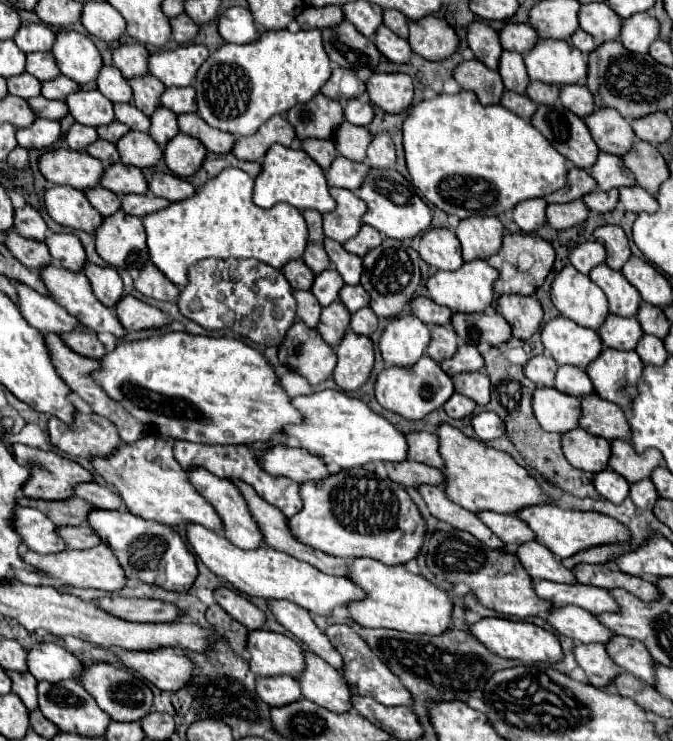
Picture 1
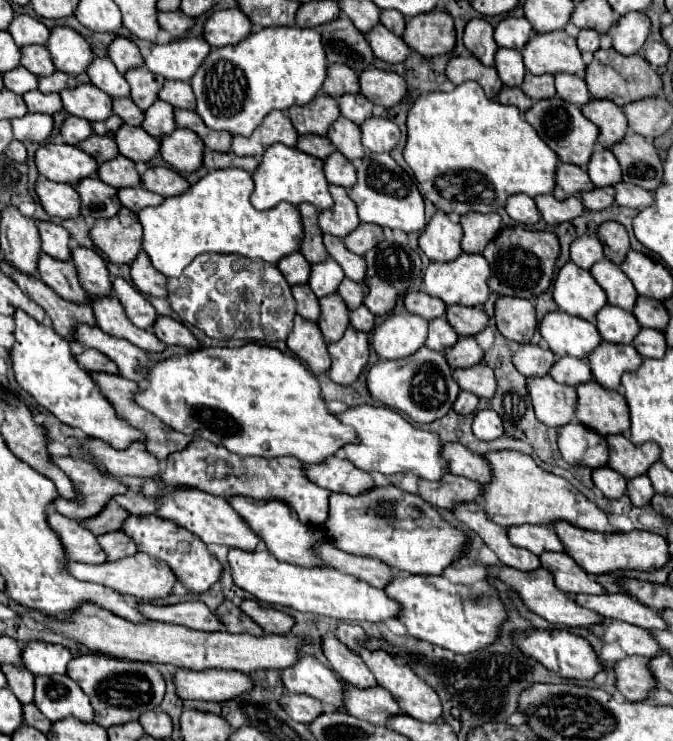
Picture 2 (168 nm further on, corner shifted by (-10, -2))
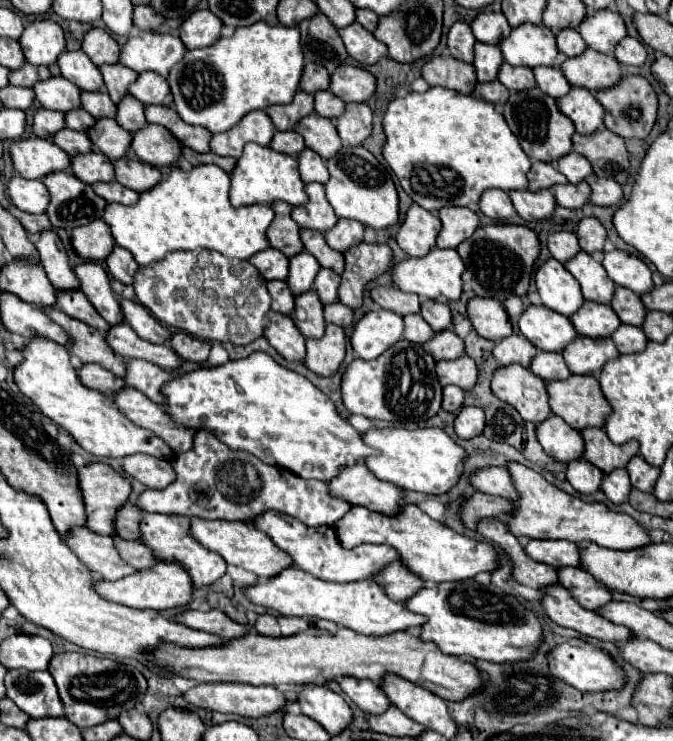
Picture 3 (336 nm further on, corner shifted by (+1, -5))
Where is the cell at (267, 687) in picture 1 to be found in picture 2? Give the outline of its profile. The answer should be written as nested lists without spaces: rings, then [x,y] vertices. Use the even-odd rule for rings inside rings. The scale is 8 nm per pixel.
[[[285,692],[279,698],[279,706],[295,722],[301,722],[301,724],[309,724],[311,720],[315,720],[315,716],[319,716],[323,712],[323,704],[309,694],[287,694]]]

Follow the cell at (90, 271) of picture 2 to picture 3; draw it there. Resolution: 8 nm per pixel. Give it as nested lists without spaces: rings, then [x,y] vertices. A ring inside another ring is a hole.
[[[82,263],[82,265],[76,265],[74,271],[76,271],[76,277],[80,279],[82,293],[90,299],[96,311],[110,325],[122,323],[124,315],[120,311],[120,301],[114,297],[114,291],[110,287],[110,279],[104,267],[98,263]]]

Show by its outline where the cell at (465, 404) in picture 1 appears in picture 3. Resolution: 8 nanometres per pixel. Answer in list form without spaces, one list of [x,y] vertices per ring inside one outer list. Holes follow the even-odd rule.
[[[456,385],[444,387],[444,399],[442,399],[442,409],[450,413],[458,413],[464,403],[464,391]]]

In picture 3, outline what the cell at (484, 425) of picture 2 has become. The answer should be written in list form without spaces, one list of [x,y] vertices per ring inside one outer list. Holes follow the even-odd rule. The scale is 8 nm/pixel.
[[[462,407],[454,419],[454,431],[460,439],[472,439],[484,431],[484,411],[480,407]]]

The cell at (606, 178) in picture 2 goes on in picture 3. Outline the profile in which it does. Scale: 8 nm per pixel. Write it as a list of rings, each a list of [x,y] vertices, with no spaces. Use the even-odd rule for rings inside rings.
[[[570,151],[568,155],[560,157],[556,161],[556,169],[570,181],[570,183],[580,183],[584,181],[584,177],[588,177],[592,173],[592,165],[588,163],[588,159],[584,159],[582,155],[578,155],[576,151]]]

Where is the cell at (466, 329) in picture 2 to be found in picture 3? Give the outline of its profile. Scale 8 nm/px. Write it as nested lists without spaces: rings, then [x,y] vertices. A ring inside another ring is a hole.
[[[422,299],[420,303],[420,315],[428,321],[428,325],[434,331],[444,331],[452,323],[452,315],[446,303],[442,301],[432,301],[432,299]]]

